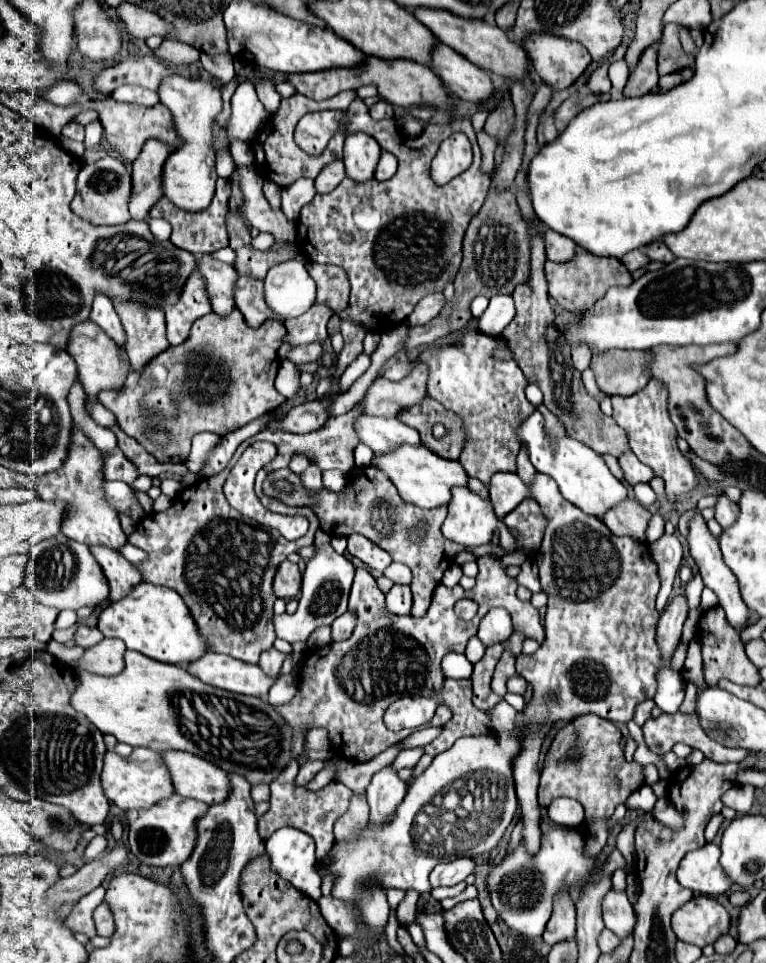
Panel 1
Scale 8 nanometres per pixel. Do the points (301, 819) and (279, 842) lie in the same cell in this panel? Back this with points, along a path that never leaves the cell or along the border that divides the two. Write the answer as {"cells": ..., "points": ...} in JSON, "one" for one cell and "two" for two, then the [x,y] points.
{"cells":"two","points":[[265,840],[268,840],[274,831],[282,827],[299,829],[314,839],[317,864]]}

